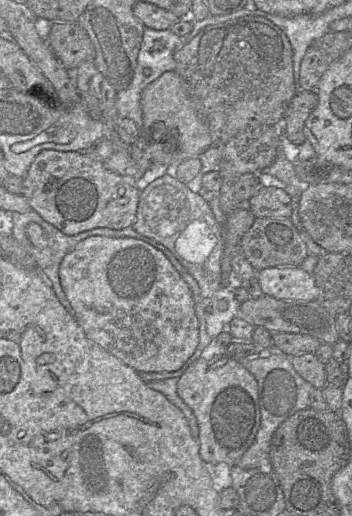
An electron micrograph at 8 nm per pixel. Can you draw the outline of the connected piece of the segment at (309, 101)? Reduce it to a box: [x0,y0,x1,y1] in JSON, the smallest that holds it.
[283,90,318,145]

